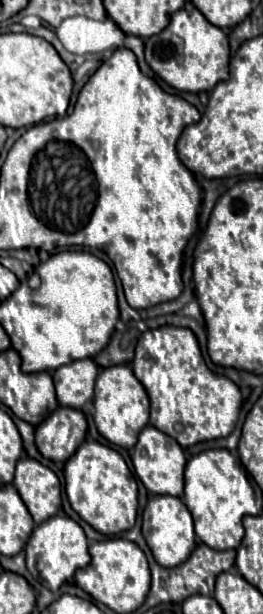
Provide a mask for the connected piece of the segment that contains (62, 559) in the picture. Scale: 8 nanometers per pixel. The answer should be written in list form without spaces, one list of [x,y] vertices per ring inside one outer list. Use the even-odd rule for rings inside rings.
[[[54,515],[48,521],[36,525],[26,545],[26,567],[34,579],[38,579],[50,591],[58,591],[64,581],[68,581],[78,569],[84,569],[91,561],[88,553],[88,539],[82,527],[70,519]]]

